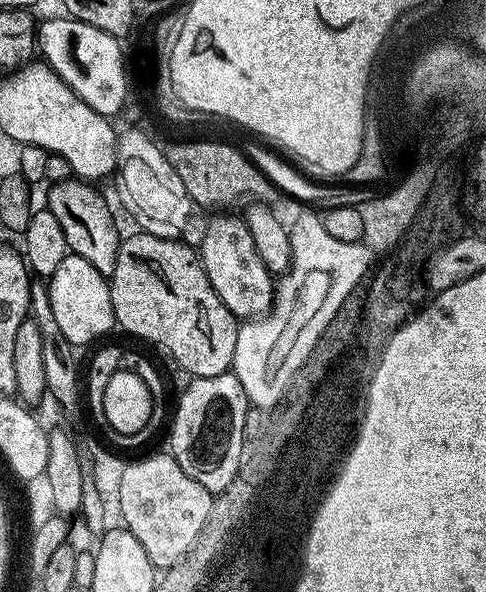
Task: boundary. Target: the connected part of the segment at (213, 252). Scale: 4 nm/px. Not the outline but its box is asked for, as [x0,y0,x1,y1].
[197,218,272,320]

